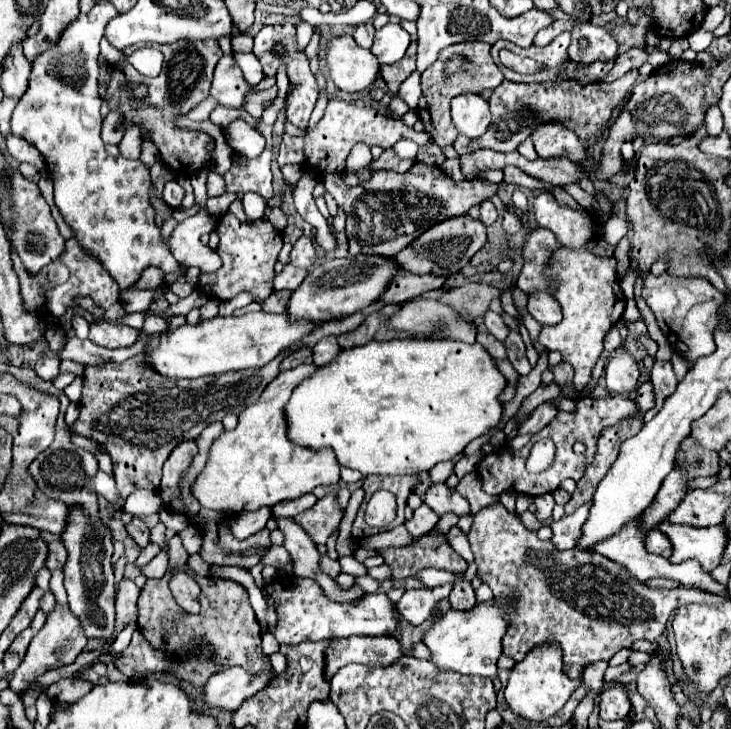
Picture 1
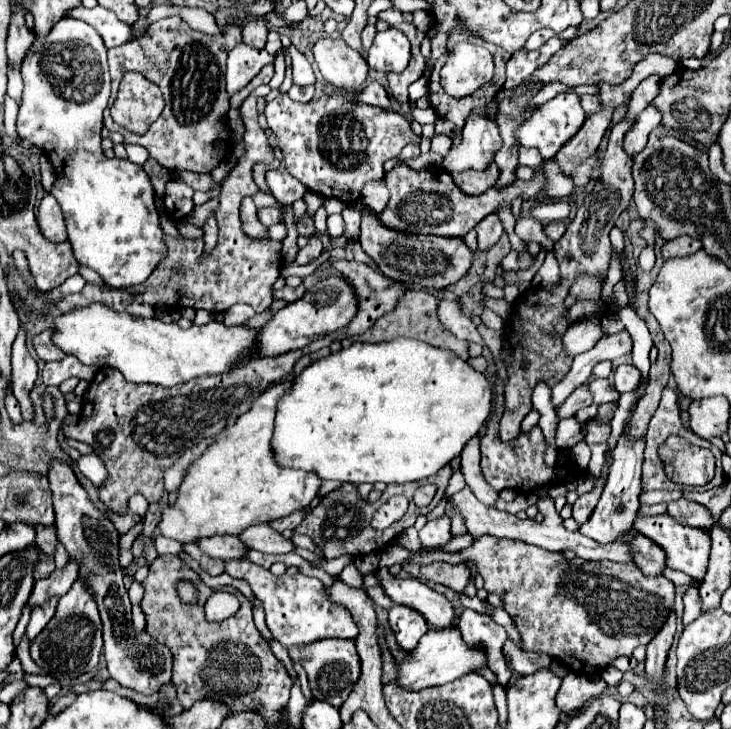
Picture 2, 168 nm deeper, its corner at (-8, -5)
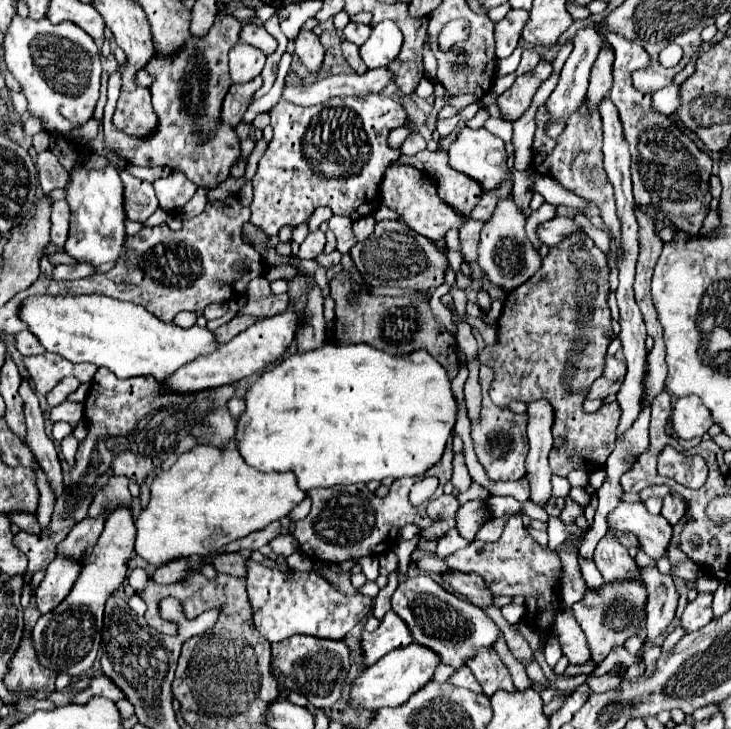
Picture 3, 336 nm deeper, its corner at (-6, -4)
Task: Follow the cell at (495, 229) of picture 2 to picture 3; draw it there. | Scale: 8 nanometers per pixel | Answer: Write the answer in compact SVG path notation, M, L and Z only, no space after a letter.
M468 220L466 226L460 230L460 242L462 242L462 254L466 260L474 266L474 280L482 276L482 270L478 268L478 244L480 244L480 230L484 228L484 220Z

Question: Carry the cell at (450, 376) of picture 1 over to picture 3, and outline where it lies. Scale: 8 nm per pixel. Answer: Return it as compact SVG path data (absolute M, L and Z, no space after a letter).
M326 344L322 348L316 348L316 350L310 350L304 354L294 354L290 358L286 358L276 368L264 372L250 386L250 390L246 394L246 412L240 416L240 422L238 422L238 448L240 448L240 454L244 456L244 460L262 472L294 470L294 474L298 478L298 486L304 492L312 490L312 488L320 488L320 486L384 480L388 476L390 478L404 478L404 476L412 478L412 476L424 476L424 472L442 458L444 448L454 434L456 418L458 418L458 402L456 402L454 392L452 392L452 380L450 380L446 368L440 366L426 350L414 350L410 354L396 356L396 354L388 354L388 352L382 352L378 348L372 348L368 344L350 344L350 346Z

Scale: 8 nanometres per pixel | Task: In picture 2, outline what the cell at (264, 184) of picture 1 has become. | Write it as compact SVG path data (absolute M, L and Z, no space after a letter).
M260 85L256 87L246 101L240 107L240 115L246 125L244 133L244 143L246 143L246 155L238 161L238 165L230 171L230 177L224 181L222 191L220 191L220 205L216 209L218 215L218 243L210 251L208 257L204 257L204 241L202 239L176 239L176 237L164 237L164 243L168 245L168 255L164 257L164 263L152 271L152 275L140 283L140 287L98 287L92 283L86 283L86 287L80 293L72 293L62 297L54 307L62 313L72 311L74 307L86 307L90 303L104 303L116 311L128 311L134 315L142 315L142 305L150 307L150 313L158 315L162 311L172 311L172 309L204 309L204 311L218 311L220 313L230 309L236 303L248 303L254 307L256 313L262 313L270 307L272 303L272 285L280 277L278 273L278 261L282 265L282 243L278 241L264 241L264 243L254 243L248 239L242 229L240 229L240 201L246 195L254 195L258 187L252 181L252 165L256 161L260 163L272 163L274 153L268 143L268 137L264 135L264 129L258 123L258 111L256 103L260 97L268 95L270 87Z

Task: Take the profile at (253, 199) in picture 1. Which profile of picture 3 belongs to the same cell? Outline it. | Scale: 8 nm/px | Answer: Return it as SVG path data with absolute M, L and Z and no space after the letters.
M382 94L352 98L352 102L326 102L312 108L302 108L280 100L270 110L270 126L274 128L274 138L268 144L266 154L260 158L258 170L252 178L254 200L250 204L250 222L260 226L268 236L274 236L286 224L298 226L304 222L318 206L328 206L334 214L348 216L352 220L372 214L382 202L378 184L384 176L384 170L400 156L400 148L390 148L388 134L394 128L404 126L406 118L408 114L402 104Z

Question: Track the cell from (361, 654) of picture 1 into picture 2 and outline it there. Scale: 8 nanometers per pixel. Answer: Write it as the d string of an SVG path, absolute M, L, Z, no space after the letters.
M322 639L308 647L290 647L288 653L294 663L300 663L304 667L314 699L326 701L334 707L340 707L348 699L352 687L360 677L360 659L356 645L350 639Z

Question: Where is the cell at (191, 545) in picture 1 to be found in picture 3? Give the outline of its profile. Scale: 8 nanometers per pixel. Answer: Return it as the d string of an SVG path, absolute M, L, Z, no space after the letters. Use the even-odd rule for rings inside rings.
M250 558L246 574L248 574L248 596L254 610L254 624L258 632L270 642L280 642L294 634L342 640L352 630L352 626L356 626L372 608L373 599L370 596L340 594L328 584L326 578L322 578L316 572L298 572L298 570L282 572L278 568L262 566ZM338 598L348 598L348 602L340 602ZM344 604L346 608L340 608Z

